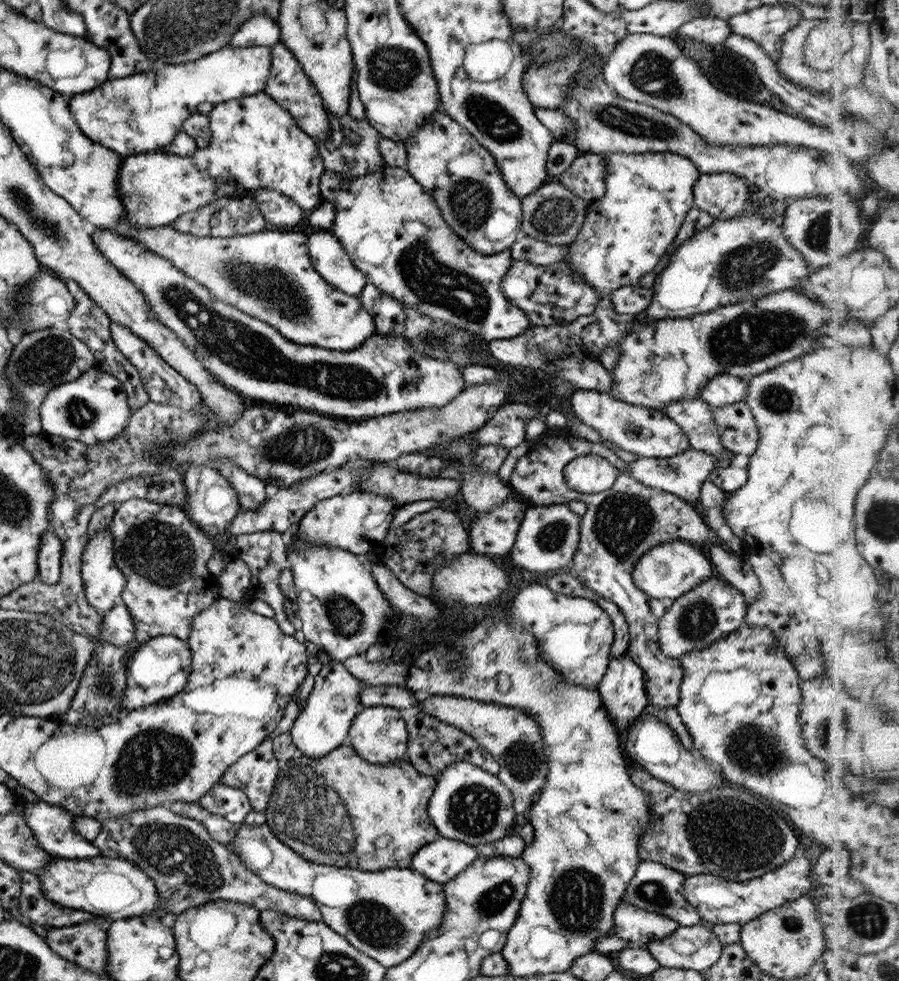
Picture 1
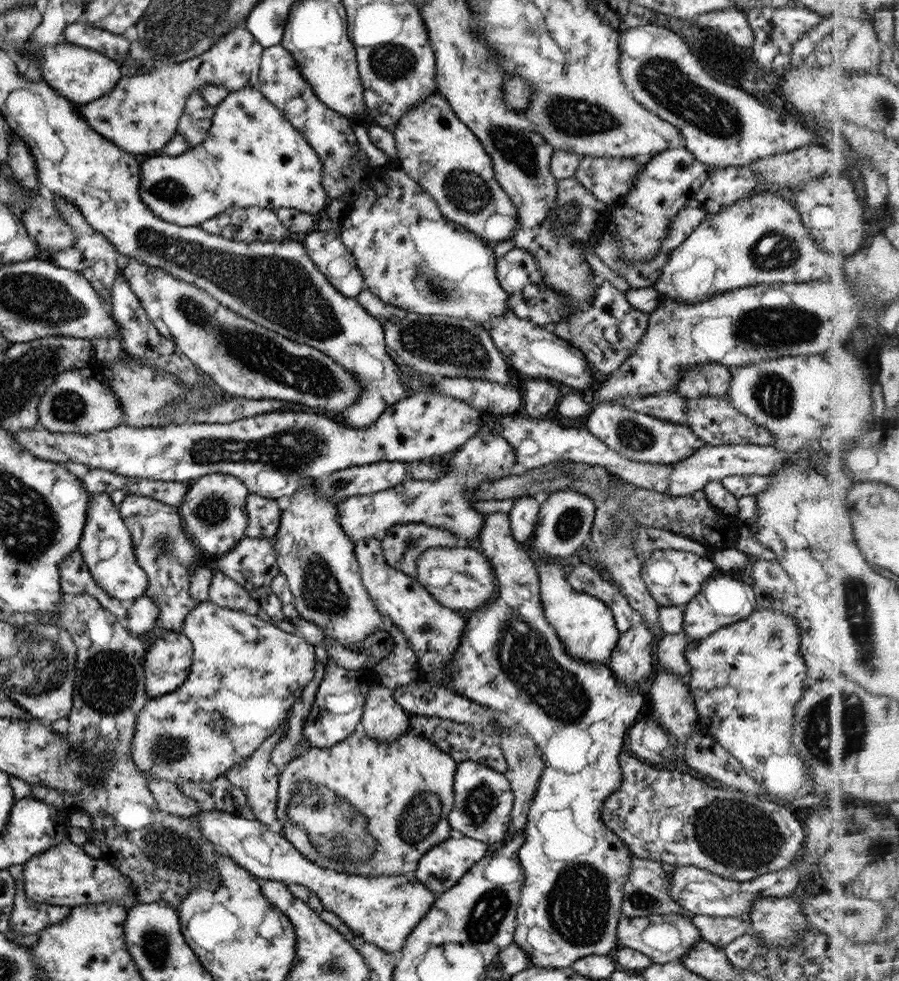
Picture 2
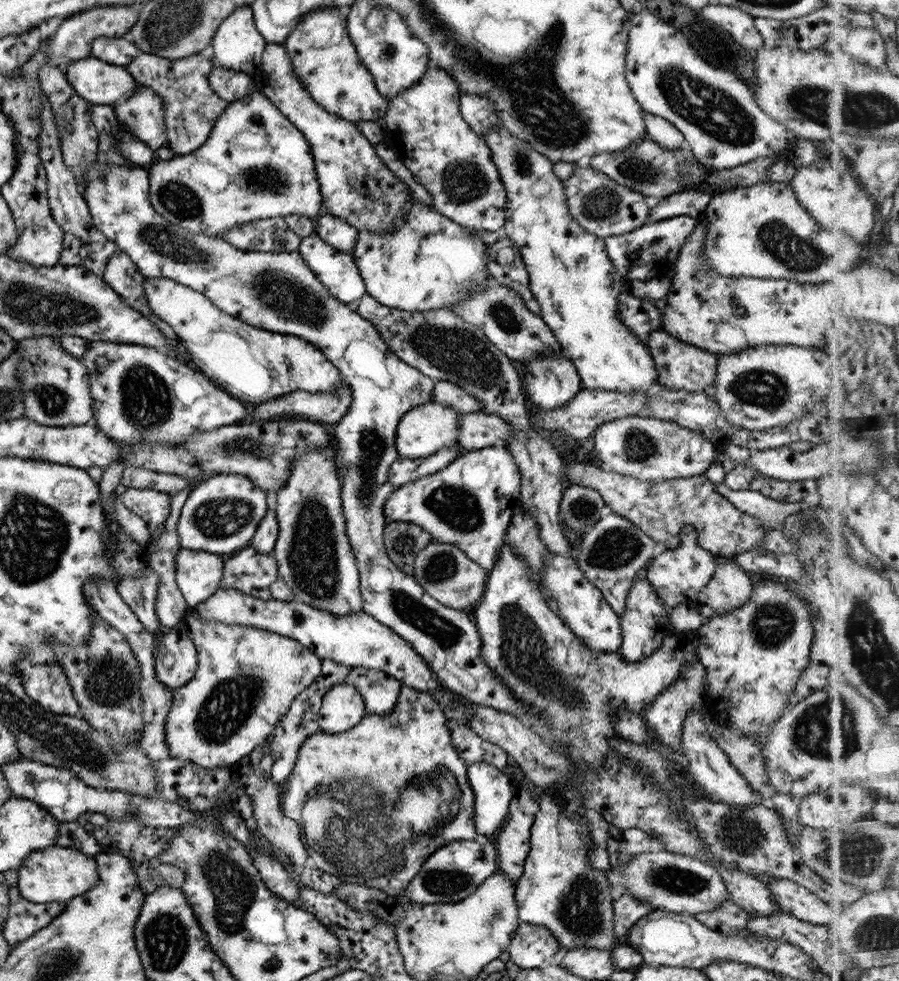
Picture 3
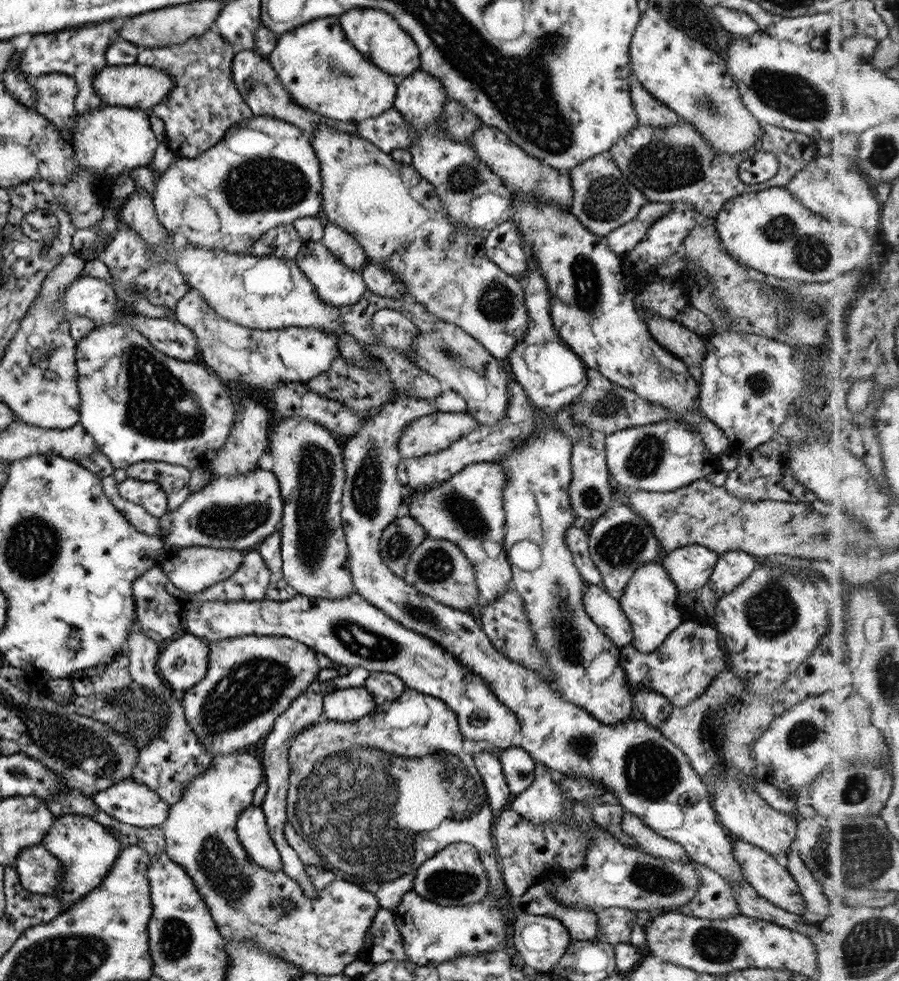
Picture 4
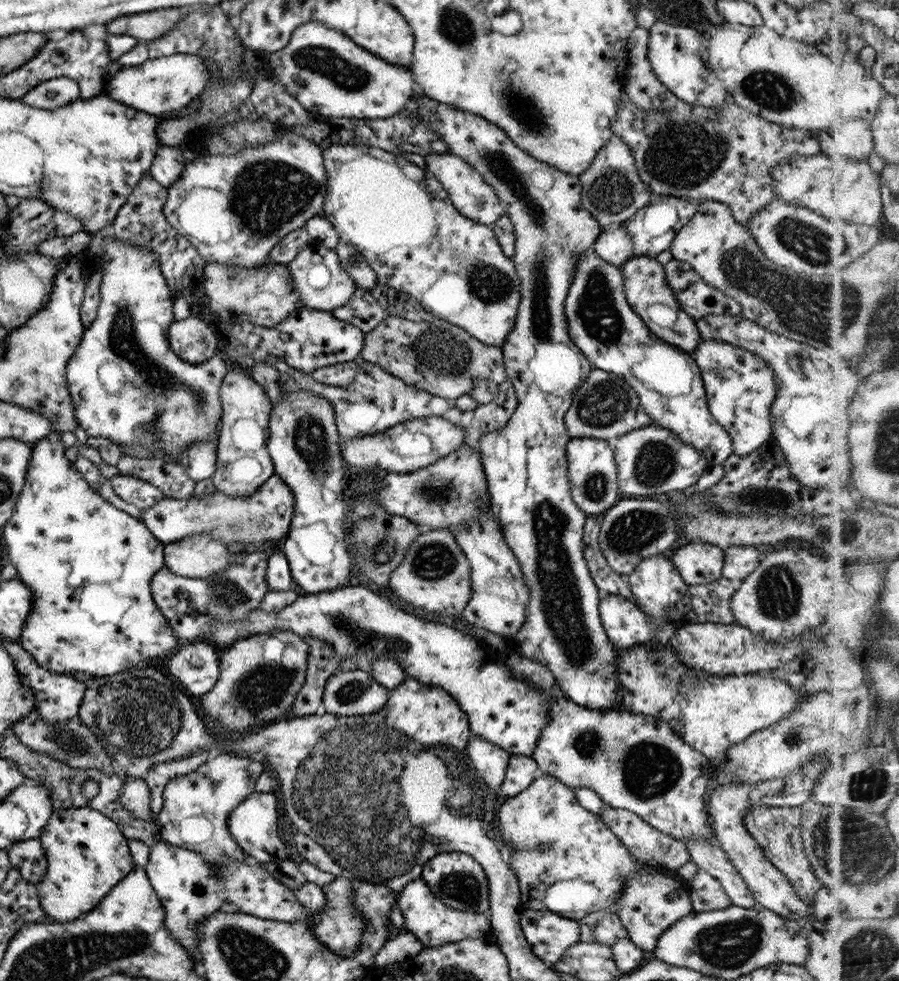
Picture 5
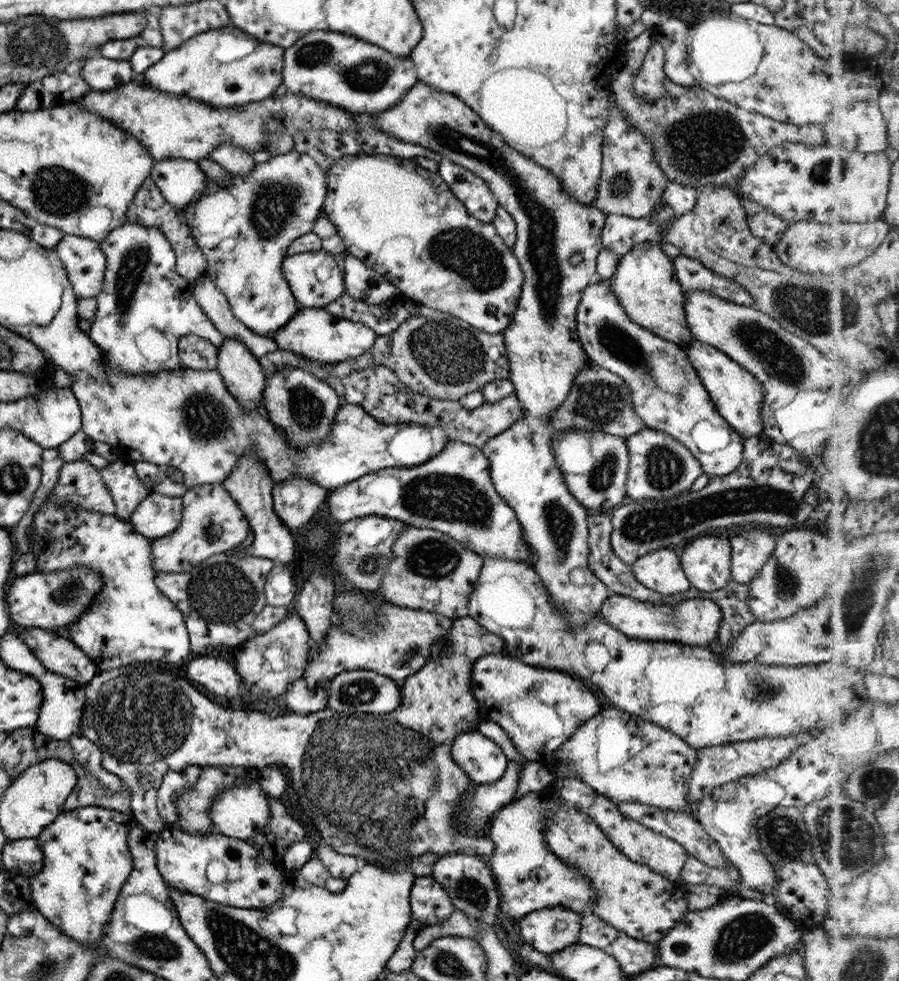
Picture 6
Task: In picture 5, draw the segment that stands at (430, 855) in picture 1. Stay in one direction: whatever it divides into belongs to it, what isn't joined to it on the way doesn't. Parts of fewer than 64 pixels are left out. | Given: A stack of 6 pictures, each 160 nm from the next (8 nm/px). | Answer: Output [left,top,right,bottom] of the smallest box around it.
[420,851,488,913]

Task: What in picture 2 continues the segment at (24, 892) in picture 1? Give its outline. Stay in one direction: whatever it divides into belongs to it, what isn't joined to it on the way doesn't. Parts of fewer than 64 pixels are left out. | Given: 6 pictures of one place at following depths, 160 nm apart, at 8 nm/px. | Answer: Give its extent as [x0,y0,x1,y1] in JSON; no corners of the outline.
[6,864,70,934]

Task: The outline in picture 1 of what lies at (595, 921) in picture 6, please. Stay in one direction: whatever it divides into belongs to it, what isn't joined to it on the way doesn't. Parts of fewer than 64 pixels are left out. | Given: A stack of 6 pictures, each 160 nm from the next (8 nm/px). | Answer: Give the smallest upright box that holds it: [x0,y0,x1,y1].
[623,860,700,926]

